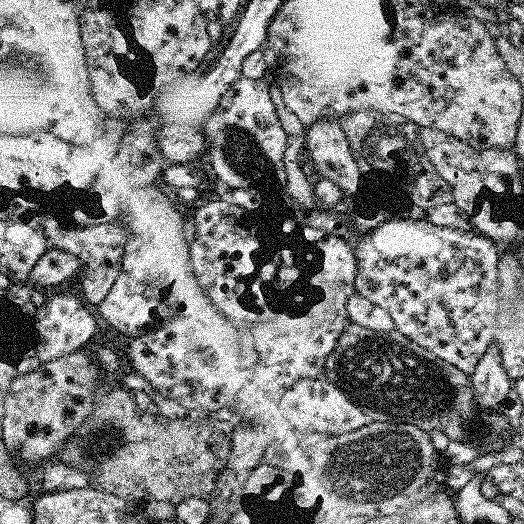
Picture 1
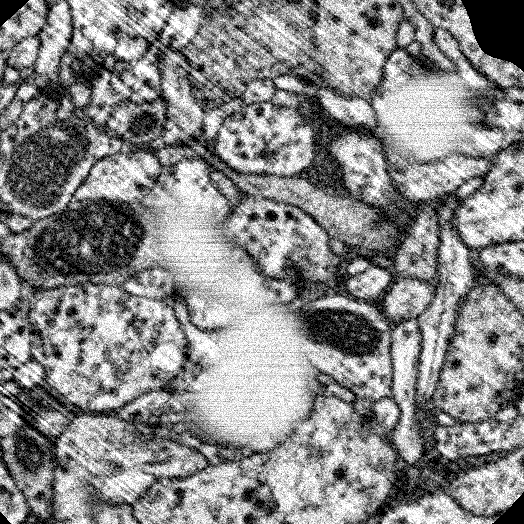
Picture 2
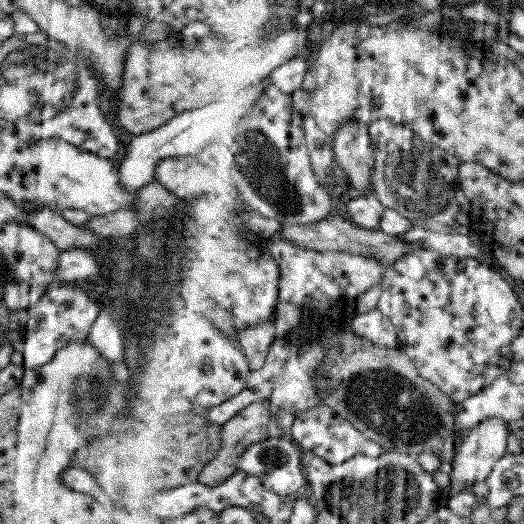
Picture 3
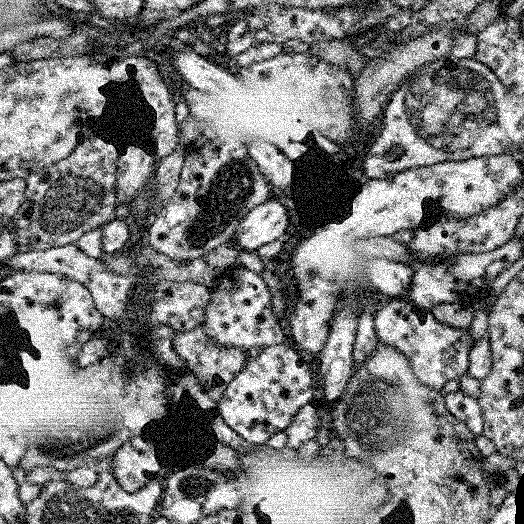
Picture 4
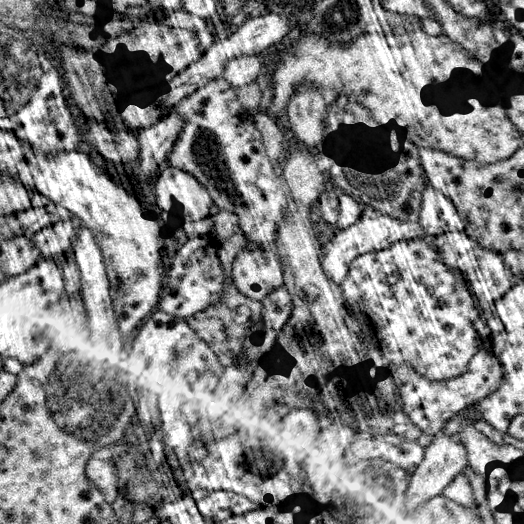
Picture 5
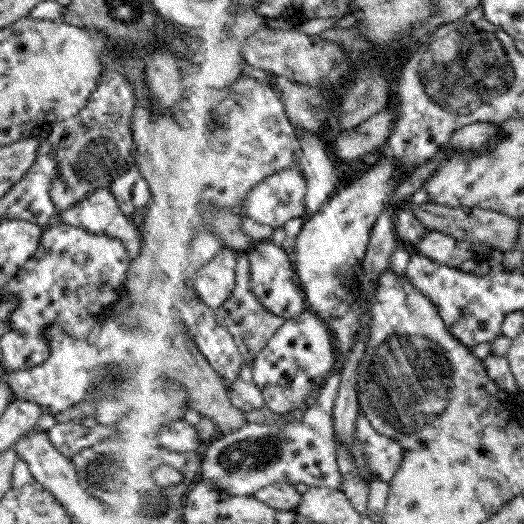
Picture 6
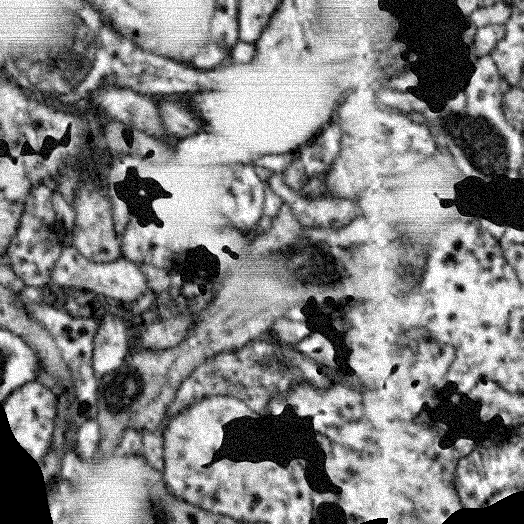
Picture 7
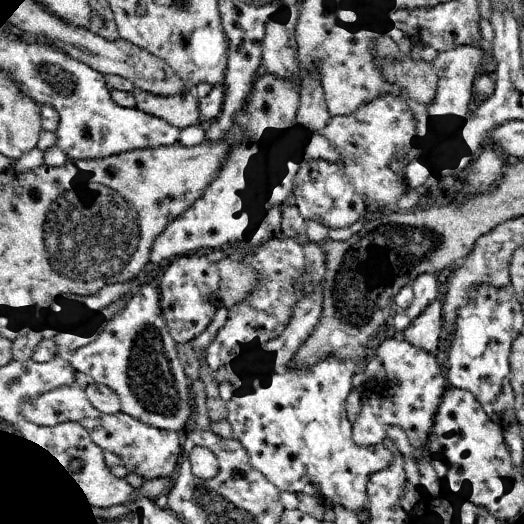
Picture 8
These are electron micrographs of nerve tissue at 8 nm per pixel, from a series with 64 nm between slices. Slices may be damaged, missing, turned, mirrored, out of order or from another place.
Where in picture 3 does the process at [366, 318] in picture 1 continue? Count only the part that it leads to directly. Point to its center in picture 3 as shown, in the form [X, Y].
[377, 329]

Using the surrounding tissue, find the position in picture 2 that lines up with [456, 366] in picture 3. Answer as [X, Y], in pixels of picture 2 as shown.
[72, 314]

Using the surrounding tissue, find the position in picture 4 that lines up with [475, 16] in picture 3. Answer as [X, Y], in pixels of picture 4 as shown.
[22, 34]

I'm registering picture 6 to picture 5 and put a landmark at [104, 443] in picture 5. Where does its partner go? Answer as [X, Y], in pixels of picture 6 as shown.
[391, 430]

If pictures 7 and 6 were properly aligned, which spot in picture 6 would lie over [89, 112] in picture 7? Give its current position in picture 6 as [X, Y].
[393, 84]

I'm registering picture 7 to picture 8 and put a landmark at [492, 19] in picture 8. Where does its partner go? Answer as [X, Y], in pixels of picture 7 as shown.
[9, 284]

